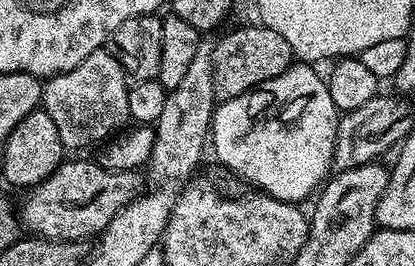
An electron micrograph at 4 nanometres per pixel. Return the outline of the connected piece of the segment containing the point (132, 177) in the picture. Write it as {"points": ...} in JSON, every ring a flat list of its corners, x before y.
{"points":[[62,160,61,166,47,179,43,179,38,185,32,186,24,194,25,202,19,205,19,221,22,226,29,228,30,234,44,237,47,241,75,241,84,242,84,237,96,238,109,226,111,219,119,215,123,207,127,207,142,192,143,186,133,171,111,171,105,169,96,160,93,161,69,161]]}

